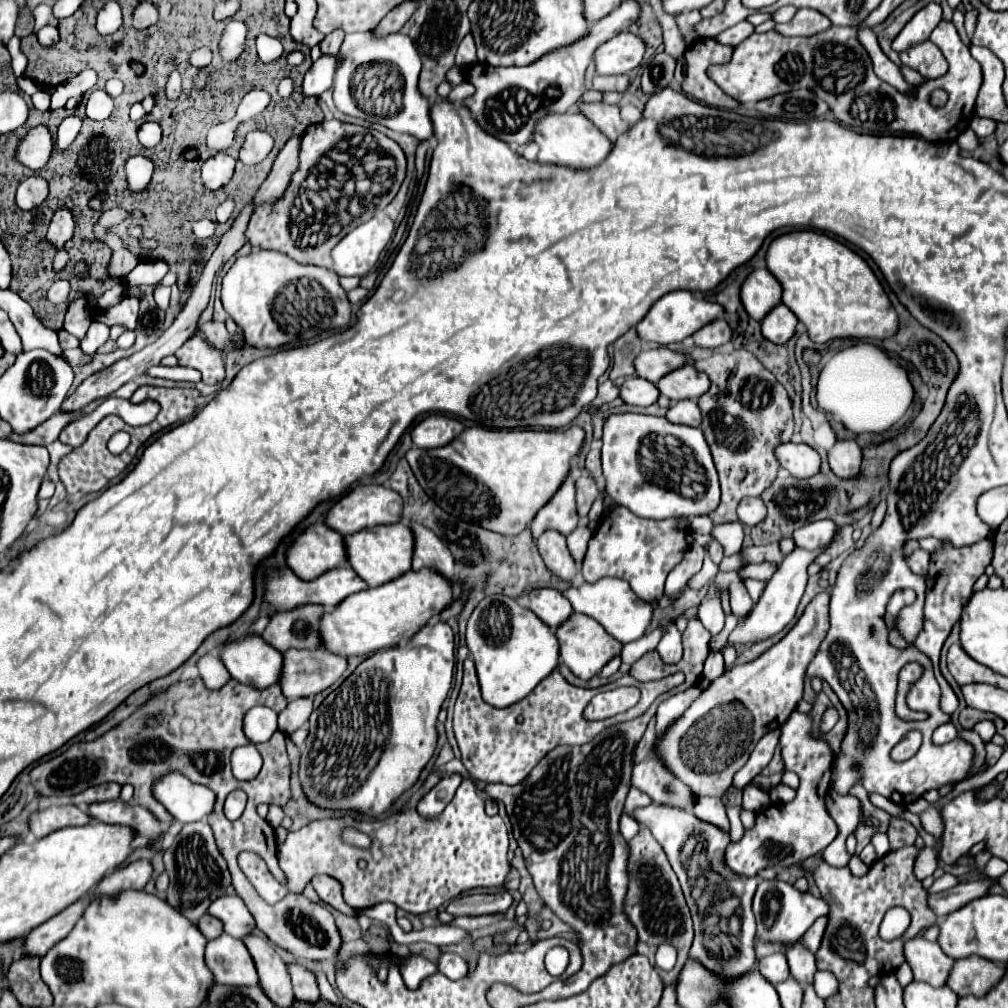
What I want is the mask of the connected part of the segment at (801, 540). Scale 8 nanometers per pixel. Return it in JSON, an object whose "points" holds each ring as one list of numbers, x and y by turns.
{"points":[[825,519,825,521,815,521,811,525,805,525,803,529,797,529,793,533,793,539,797,543,797,547,807,549,807,551,815,551,815,549,823,549,827,547,833,537,835,537,835,523]]}

